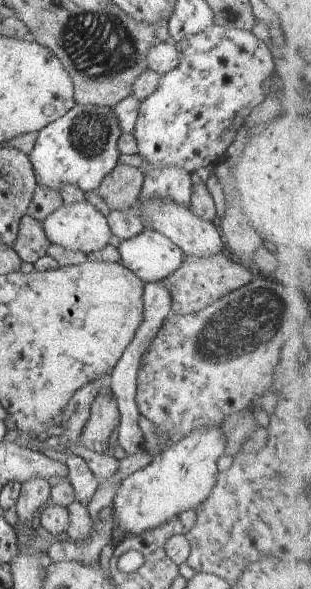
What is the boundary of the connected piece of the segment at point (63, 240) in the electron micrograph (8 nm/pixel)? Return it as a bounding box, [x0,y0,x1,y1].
[42,201,112,254]

